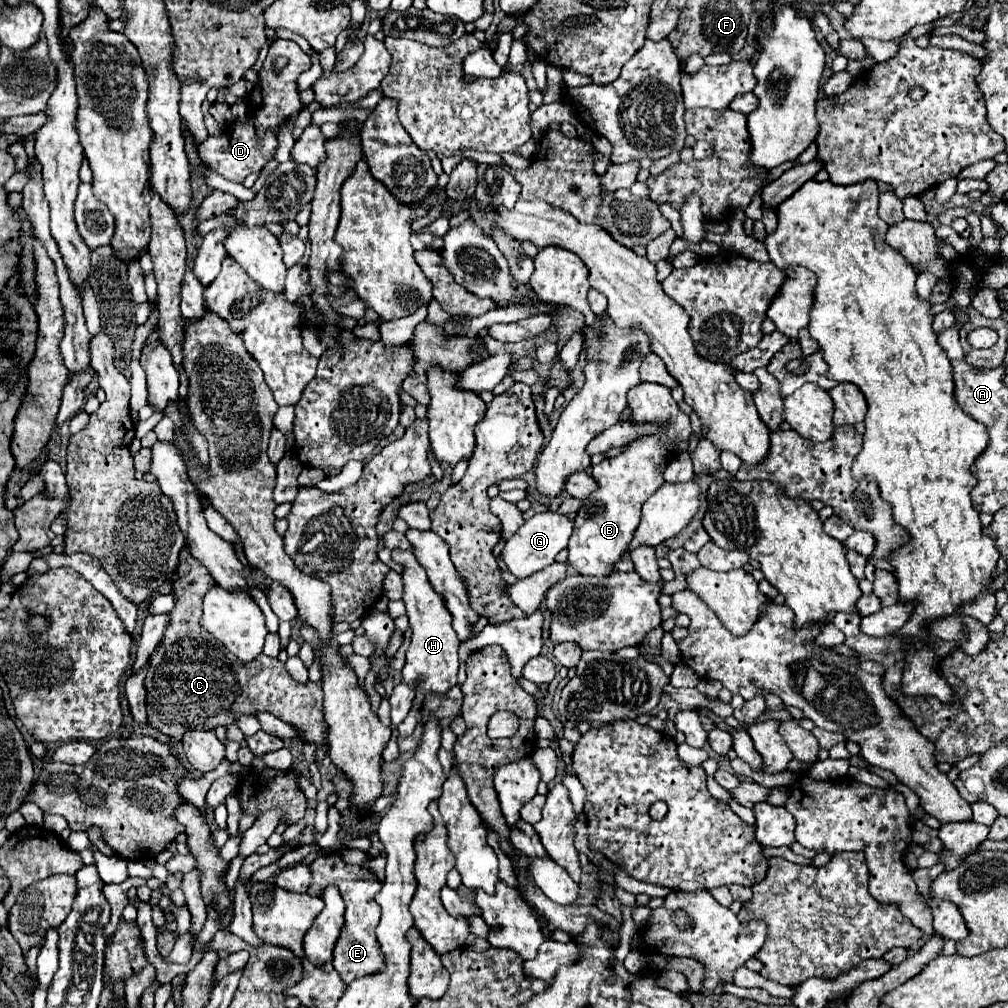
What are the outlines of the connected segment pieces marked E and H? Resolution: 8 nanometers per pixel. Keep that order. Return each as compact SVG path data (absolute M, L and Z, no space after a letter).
M338 849L318 855L310 863L310 873L312 873L310 891L314 891L314 895L320 895L328 885L336 885L340 889L342 899L344 899L346 906L344 925L342 925L342 931L338 935L338 943L334 945L332 960L332 964L338 975L342 977L342 981L346 985L350 985L352 979L356 979L356 977L380 971L384 965L384 955L380 951L376 937L376 925L381 918L381 908L374 901L374 895L380 891L382 883L376 879L376 875L370 869L360 867L360 865L348 865L342 859Z
M394 551L394 561L404 565L404 603L406 603L406 615L410 619L410 627L412 627L412 641L410 647L406 651L406 665L402 669L404 681L406 683L414 683L418 681L418 691L416 691L416 699L412 703L412 709L408 713L408 717L398 725L398 733L400 737L408 737L418 719L420 719L420 705L424 695L428 693L448 693L448 689L452 689L456 685L456 673L458 673L458 647L460 641L452 629L452 619L450 613L446 611L444 599L442 595L434 593L434 589L430 587L430 581L426 579L426 571L420 567L420 563L414 559L414 555L410 551Z

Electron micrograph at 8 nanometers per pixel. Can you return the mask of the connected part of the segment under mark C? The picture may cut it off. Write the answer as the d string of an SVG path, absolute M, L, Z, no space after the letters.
M188 545L182 549L182 555L178 559L178 567L174 571L172 577L172 597L174 597L174 607L168 613L168 627L164 631L162 643L154 649L154 655L150 655L150 667L148 667L148 675L146 675L146 711L148 711L148 723L176 739L182 741L182 735L186 731L192 729L204 729L204 731L214 731L216 727L228 727L230 723L236 723L238 717L242 715L256 715L256 713L272 713L278 719L290 723L292 727L298 727L298 731L302 733L304 741L310 743L320 743L322 737L328 733L328 727L324 723L324 713L322 713L322 687L320 683L296 683L290 673L286 671L284 663L272 657L266 657L264 653L258 655L254 661L244 663L240 661L236 655L228 653L224 649L222 643L218 643L218 639L214 639L206 629L202 629L198 615L202 615L202 597L204 593L214 587L216 581L212 579L212 575L206 571L206 567L202 567L202 563L198 563L198 559L194 559L188 553Z

